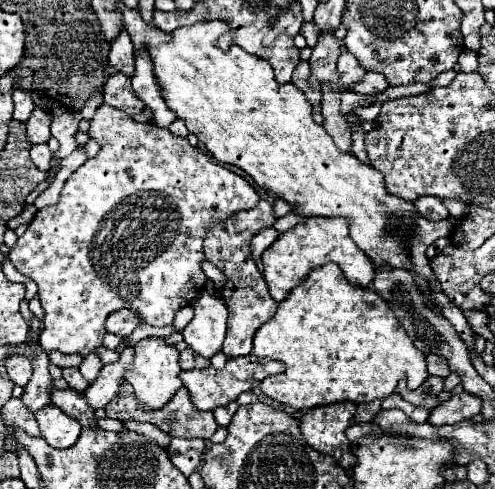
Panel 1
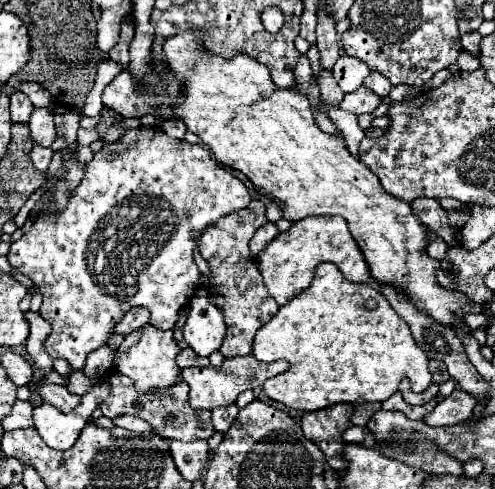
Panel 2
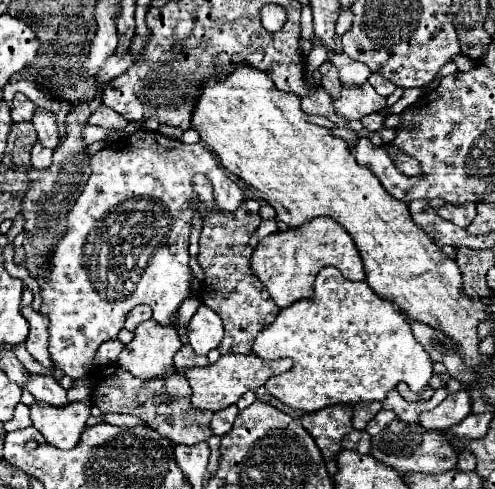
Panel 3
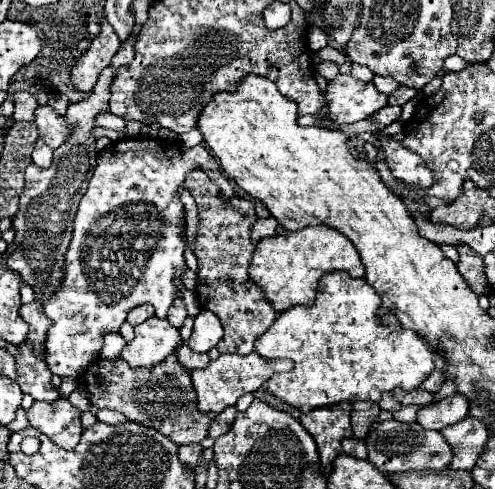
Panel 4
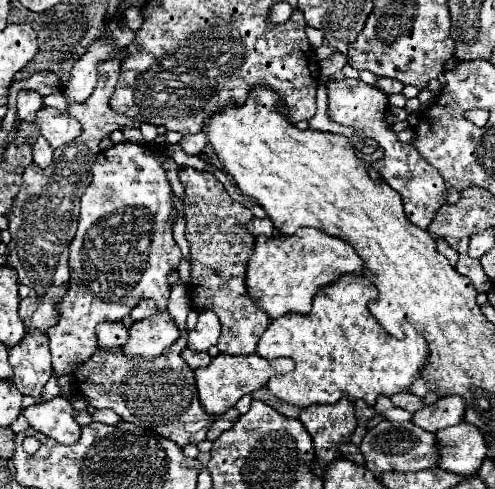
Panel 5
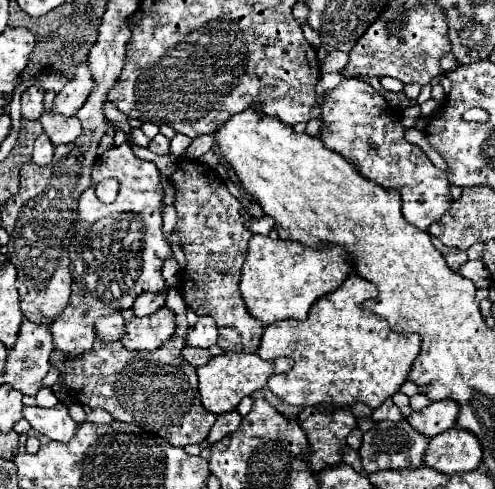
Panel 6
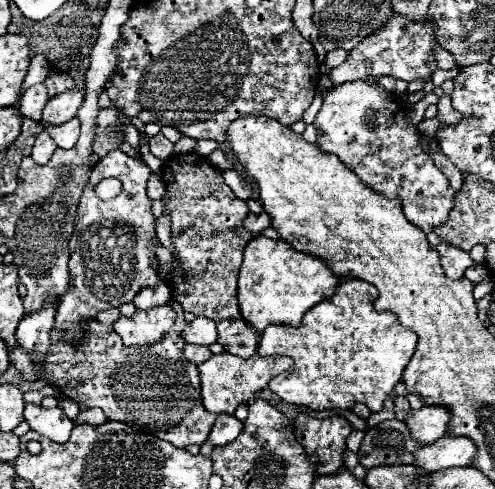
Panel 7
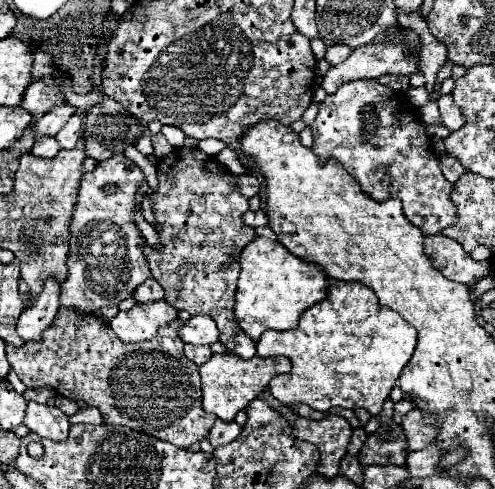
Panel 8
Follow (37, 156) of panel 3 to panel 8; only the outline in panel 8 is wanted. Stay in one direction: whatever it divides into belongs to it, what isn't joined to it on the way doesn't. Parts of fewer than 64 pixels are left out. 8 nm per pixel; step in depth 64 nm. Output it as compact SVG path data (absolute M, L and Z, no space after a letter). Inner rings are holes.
M42 136L40 140L36 140L36 144L32 148L32 154L40 156L40 158L52 158L52 156L58 154L58 150L60 150L60 144L54 138Z

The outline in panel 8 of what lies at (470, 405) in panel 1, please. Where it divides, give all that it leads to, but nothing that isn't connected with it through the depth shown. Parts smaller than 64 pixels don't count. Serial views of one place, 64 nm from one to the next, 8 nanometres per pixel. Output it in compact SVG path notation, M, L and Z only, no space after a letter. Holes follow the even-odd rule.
M418 408L410 410L404 416L402 428L408 438L408 450L422 450L422 448L428 448L430 444L436 442L438 428L434 424L426 424L424 418L426 418L426 414Z

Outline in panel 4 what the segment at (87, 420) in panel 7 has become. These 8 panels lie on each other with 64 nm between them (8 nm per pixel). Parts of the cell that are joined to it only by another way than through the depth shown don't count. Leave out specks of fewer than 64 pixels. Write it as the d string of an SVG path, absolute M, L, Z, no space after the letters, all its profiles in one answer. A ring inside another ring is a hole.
M98 410L96 418L98 418L100 422L104 422L104 424L112 424L112 426L116 426L116 424L126 424L126 422L130 422L128 418L124 418L124 416L120 414L120 412L114 412L114 410Z

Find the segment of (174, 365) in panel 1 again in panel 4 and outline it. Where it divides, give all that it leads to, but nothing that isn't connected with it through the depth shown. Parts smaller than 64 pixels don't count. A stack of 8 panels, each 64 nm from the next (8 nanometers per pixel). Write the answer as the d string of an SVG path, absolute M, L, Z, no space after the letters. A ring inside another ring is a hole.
M156 316L136 326L134 332L134 340L120 354L120 358L128 362L134 370L160 364L182 344L178 328L174 328L168 320L160 320Z

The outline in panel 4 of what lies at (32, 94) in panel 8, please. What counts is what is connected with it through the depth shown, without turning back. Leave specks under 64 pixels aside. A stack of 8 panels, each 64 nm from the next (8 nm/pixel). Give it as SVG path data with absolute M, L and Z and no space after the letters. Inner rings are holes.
M16 92L14 94L14 122L22 122L22 120L34 120L34 110L38 108L36 98L30 92Z

